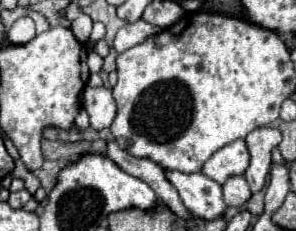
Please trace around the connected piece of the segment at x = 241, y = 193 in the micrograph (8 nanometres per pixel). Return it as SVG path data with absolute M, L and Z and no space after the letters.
M233 176L223 184L223 196L225 196L227 206L239 208L251 198L251 190L243 176Z

